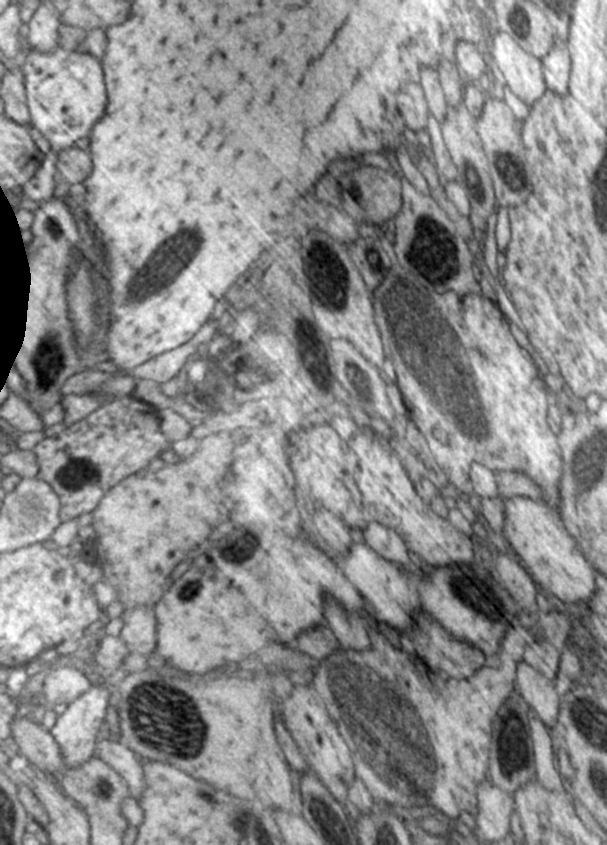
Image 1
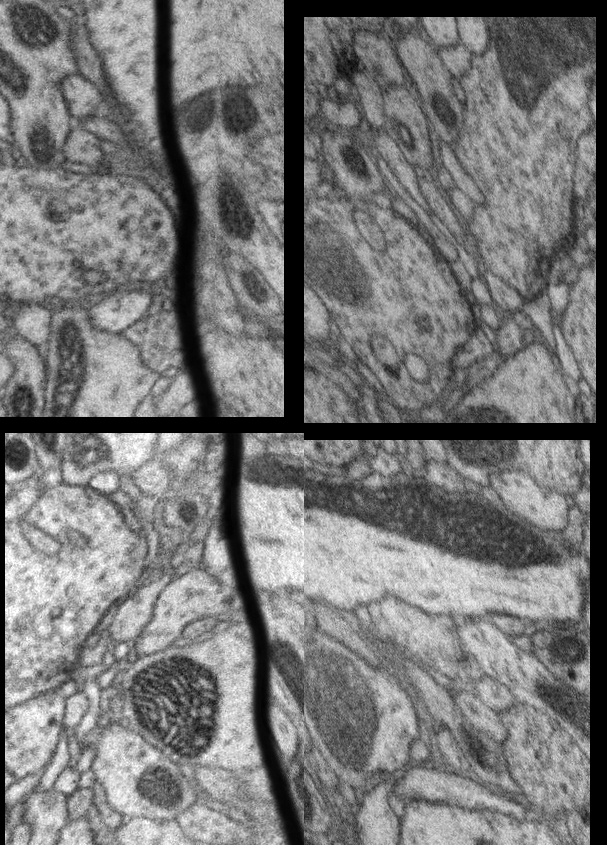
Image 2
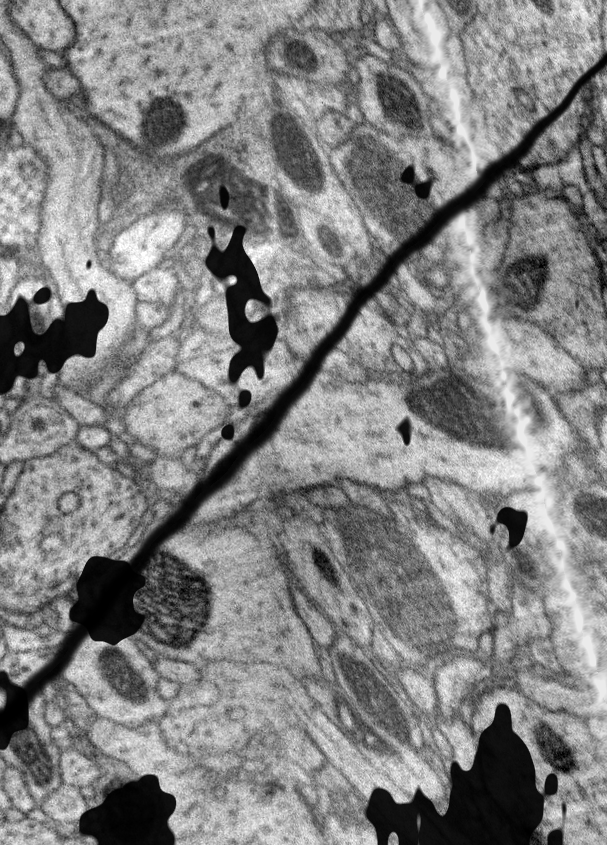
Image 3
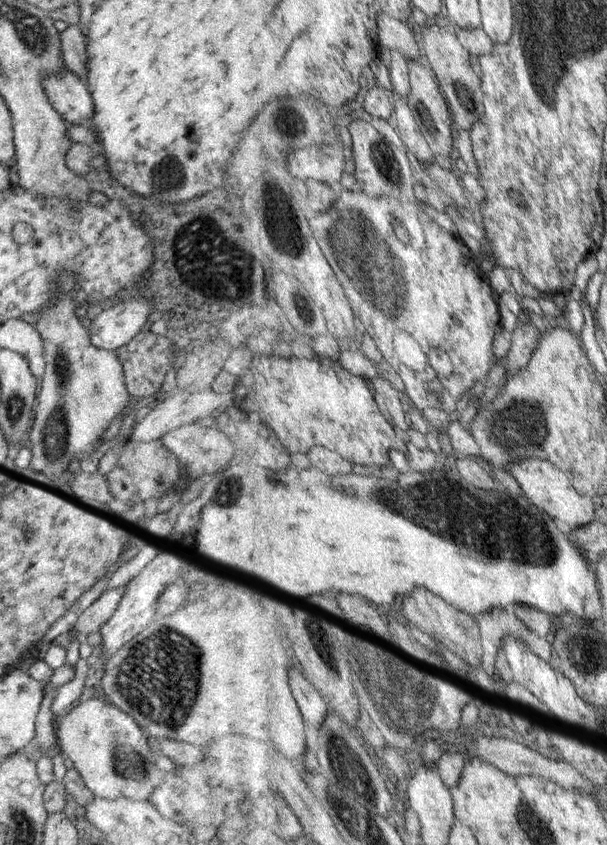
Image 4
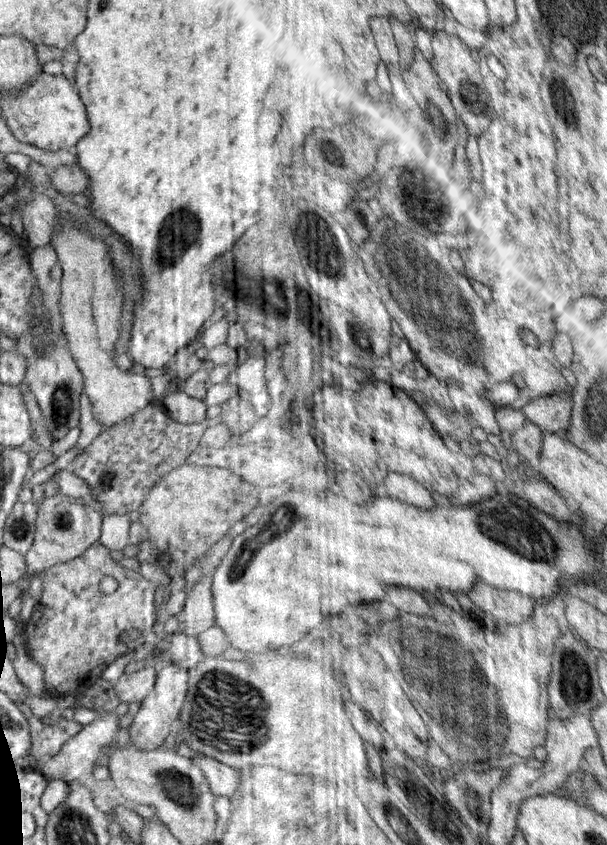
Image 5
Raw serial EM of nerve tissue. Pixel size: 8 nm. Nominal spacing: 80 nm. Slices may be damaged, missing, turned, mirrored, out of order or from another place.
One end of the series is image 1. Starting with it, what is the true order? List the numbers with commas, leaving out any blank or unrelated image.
1, 5, 3, 4, 2

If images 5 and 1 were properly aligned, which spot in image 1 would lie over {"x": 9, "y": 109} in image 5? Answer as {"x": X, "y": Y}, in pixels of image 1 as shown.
{"x": 37, "y": 92}

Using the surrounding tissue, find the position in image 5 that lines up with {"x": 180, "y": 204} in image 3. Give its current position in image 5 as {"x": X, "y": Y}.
{"x": 201, "y": 298}

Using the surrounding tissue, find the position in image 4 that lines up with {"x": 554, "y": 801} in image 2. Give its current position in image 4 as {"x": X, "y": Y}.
{"x": 590, "y": 758}

